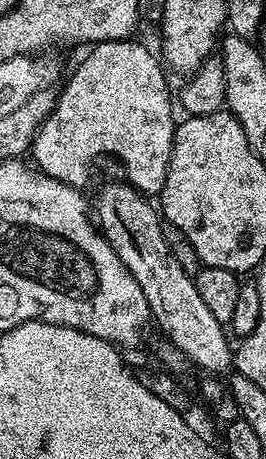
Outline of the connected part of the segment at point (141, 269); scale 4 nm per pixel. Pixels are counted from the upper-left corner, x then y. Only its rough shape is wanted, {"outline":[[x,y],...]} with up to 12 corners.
{"outline":[[113,182],[95,222],[152,321],[213,376],[235,354],[163,240],[148,197]]}

